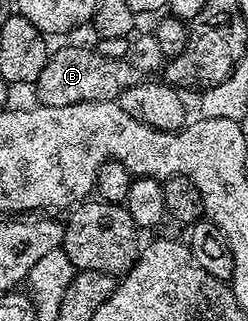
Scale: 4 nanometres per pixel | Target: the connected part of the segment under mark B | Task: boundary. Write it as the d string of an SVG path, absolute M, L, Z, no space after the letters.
M66 46L63 50L55 49L44 64L38 81L33 83L32 90L43 106L64 108L68 104L85 102L117 102L125 90L132 88L144 76L126 58L109 59L101 54L98 48L89 50L86 46Z

